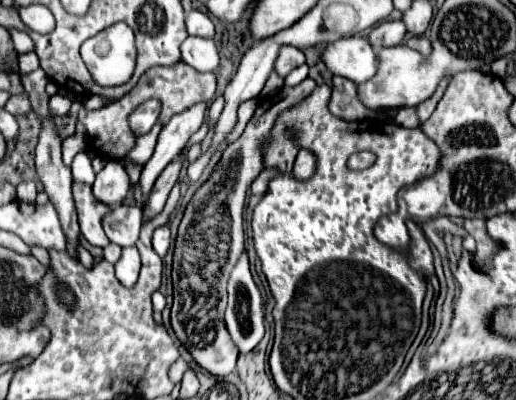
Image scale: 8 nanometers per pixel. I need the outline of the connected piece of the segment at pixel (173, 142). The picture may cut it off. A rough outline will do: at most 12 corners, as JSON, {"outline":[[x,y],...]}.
{"outline":[[207,105],[175,115],[159,133],[141,171],[147,197],[167,167],[201,127]]}

